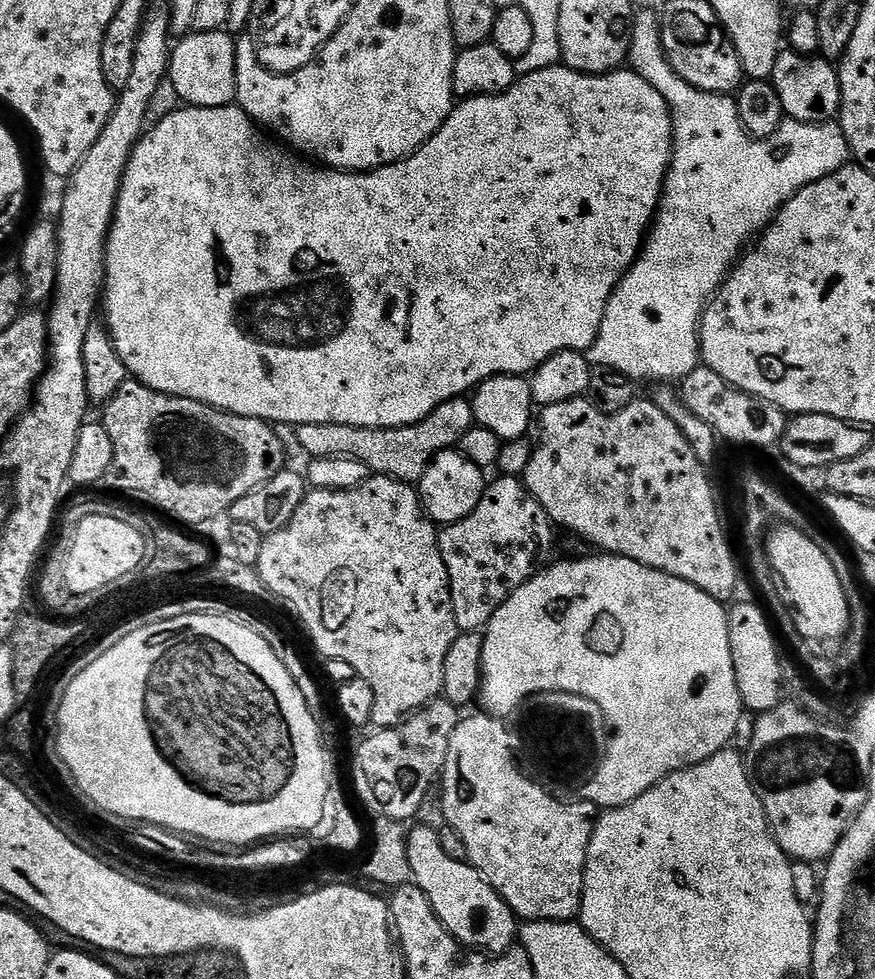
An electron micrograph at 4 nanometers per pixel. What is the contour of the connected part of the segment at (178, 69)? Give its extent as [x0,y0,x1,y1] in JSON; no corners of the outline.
[167,31,236,108]

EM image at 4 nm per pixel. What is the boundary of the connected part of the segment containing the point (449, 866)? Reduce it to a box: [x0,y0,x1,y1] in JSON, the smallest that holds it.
[408,824,518,957]

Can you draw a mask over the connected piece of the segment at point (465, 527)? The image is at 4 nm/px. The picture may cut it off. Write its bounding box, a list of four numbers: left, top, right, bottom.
[439,475,554,633]

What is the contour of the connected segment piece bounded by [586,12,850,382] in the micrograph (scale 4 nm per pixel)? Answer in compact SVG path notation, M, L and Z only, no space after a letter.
M644 12L635 17L627 63L631 71L646 78L662 94L672 110L672 161L644 247L632 269L624 273L612 292L606 314L602 314L598 338L594 338L586 355L589 364L618 370L618 374L630 377L633 382L679 382L701 367L700 320L708 301L727 280L742 253L772 223L783 204L806 186L844 167L849 163L850 153L844 132L836 122L807 124L785 119L770 138L755 140L742 126L731 95L698 90L672 69L660 41L657 13Z

